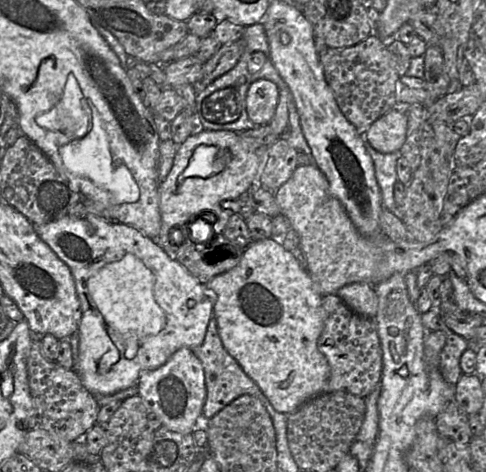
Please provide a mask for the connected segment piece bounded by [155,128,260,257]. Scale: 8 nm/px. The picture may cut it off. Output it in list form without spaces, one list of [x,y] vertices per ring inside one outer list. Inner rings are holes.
[[[203,128],[195,130],[179,145],[169,174],[160,182],[158,193],[161,227],[155,241],[173,257],[178,246],[170,241],[171,230],[178,227],[184,235],[183,243],[190,241],[188,224],[197,218],[203,218],[211,228],[215,221],[220,225],[220,234],[223,234],[234,213],[227,203],[230,204],[257,183],[259,165],[260,151],[252,151],[240,132]]]

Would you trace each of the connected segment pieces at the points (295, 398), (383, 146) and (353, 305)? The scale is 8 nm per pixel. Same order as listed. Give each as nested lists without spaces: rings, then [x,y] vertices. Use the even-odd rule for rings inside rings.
[[[267,238],[251,241],[250,244],[244,248],[239,263],[235,267],[213,277],[205,286],[207,289],[210,289],[214,297],[213,312],[217,321],[218,333],[224,347],[237,360],[243,371],[259,386],[278,412],[290,414],[297,410],[307,400],[326,392],[330,367],[326,357],[320,352],[318,347],[318,340],[324,327],[323,295],[318,292],[317,286],[308,271],[300,265],[291,251],[283,247],[280,239]]]
[[[391,109],[374,121],[366,132],[366,139],[381,153],[399,152],[407,136],[406,110]]]
[[[355,282],[343,286],[336,294],[355,313],[375,319],[378,296],[373,285],[366,282]]]

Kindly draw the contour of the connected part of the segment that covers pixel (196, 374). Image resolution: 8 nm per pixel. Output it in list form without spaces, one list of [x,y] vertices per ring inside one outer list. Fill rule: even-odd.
[[[188,347],[178,349],[161,367],[143,373],[137,382],[137,395],[143,398],[148,409],[158,415],[162,426],[183,434],[192,433],[197,418],[202,414],[206,398],[205,373],[201,361]]]

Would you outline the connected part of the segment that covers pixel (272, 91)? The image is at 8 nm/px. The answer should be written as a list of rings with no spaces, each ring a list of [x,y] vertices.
[[[266,79],[254,81],[247,92],[246,109],[249,119],[256,125],[267,125],[274,117],[279,102],[278,86]]]

